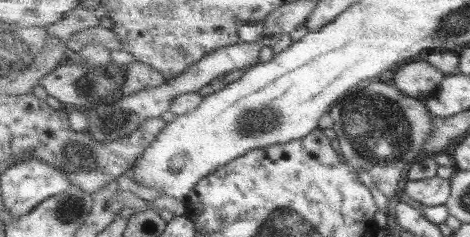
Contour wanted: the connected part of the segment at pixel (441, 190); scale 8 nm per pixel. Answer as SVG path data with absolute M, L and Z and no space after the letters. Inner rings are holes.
M435 177L422 181L408 181L405 187L412 199L429 207L446 205L452 197L453 180Z

